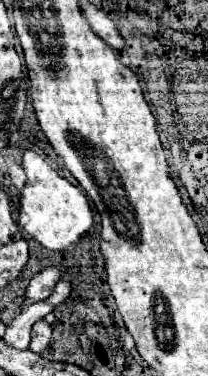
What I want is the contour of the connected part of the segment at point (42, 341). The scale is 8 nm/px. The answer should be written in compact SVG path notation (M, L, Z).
M38 321L32 327L32 343L30 343L30 351L34 353L42 353L48 345L50 345L50 335L52 335L52 327L46 321Z

